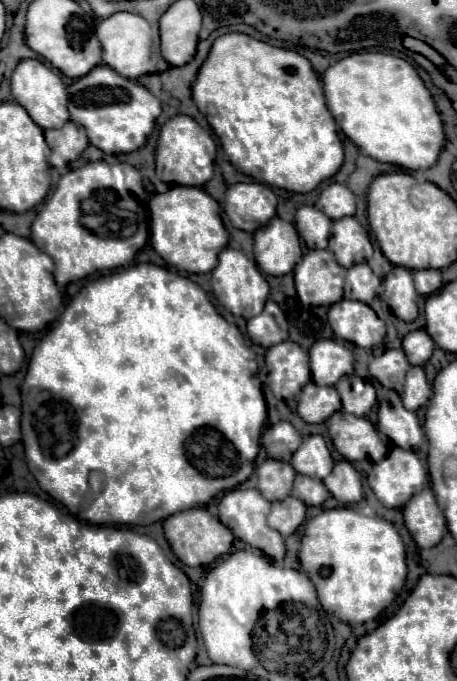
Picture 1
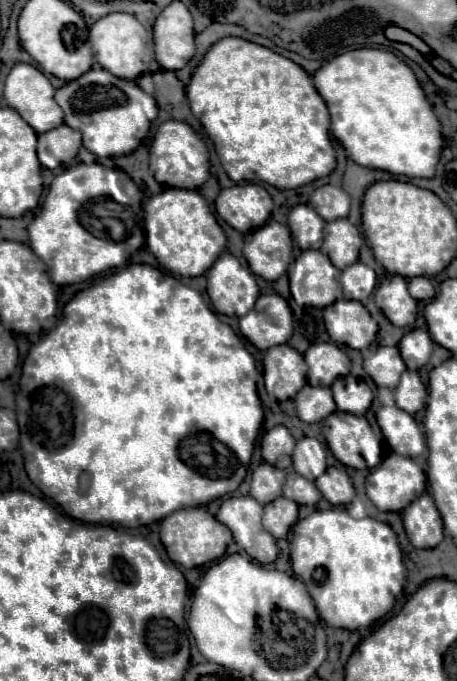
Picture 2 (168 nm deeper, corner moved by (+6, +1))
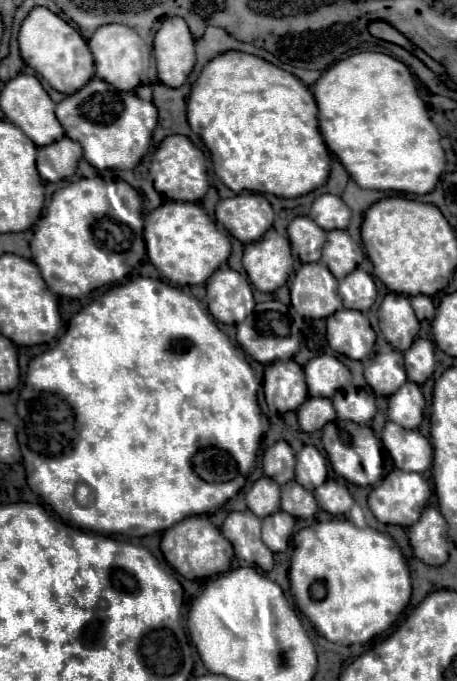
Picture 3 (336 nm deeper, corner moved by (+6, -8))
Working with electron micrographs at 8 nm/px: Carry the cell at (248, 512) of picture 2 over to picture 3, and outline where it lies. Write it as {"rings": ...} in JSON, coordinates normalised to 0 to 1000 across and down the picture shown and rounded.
{"rings":[[[505,752],[488,772],[488,787],[510,799],[514,816],[567,831],[575,840],[597,834],[597,814],[571,796],[571,764],[554,752]]]}

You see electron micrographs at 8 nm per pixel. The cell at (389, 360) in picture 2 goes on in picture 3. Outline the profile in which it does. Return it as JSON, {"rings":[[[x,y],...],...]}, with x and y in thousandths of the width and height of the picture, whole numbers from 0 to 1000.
{"rings":[[[829,517],[799,540],[799,558],[829,581],[856,581],[891,561],[886,540],[882,540],[882,520],[860,517]]]}

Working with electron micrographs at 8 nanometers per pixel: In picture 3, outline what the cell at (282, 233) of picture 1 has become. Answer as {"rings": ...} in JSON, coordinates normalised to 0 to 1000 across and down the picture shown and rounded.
{"rings":[[[593,335],[571,352],[536,361],[532,394],[567,429],[602,429],[641,396],[632,352]]]}

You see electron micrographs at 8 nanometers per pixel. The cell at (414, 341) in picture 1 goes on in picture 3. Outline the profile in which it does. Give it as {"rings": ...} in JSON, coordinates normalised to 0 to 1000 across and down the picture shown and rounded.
{"rings":[[[912,496],[904,511],[886,517],[886,546],[891,558],[926,564],[952,546],[952,508],[934,496]]]}

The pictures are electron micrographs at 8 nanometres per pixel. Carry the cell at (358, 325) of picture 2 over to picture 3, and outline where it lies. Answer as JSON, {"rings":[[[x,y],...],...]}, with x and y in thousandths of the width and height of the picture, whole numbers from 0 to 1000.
{"rings":[[[751,452],[716,467],[716,499],[729,517],[794,529],[816,514],[821,488],[790,458]]]}

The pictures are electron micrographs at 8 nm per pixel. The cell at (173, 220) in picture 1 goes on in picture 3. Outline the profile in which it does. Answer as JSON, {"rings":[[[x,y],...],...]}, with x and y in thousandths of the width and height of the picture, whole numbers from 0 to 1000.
{"rings":[[[365,294],[344,308],[322,314],[315,320],[315,352],[322,361],[322,376],[330,388],[348,396],[352,408],[370,411],[387,420],[431,420],[457,411],[457,405],[497,385],[505,373],[505,355],[501,347],[484,338],[475,338],[475,329],[453,317],[453,311],[435,300]]]}

